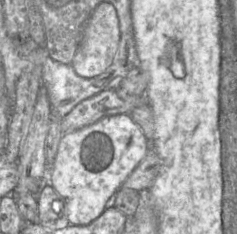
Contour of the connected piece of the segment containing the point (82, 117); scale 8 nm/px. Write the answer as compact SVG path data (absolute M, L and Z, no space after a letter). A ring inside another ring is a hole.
M105 89L77 104L60 120L63 134L91 125L103 117L130 112L146 102L144 96L128 95L117 89Z

